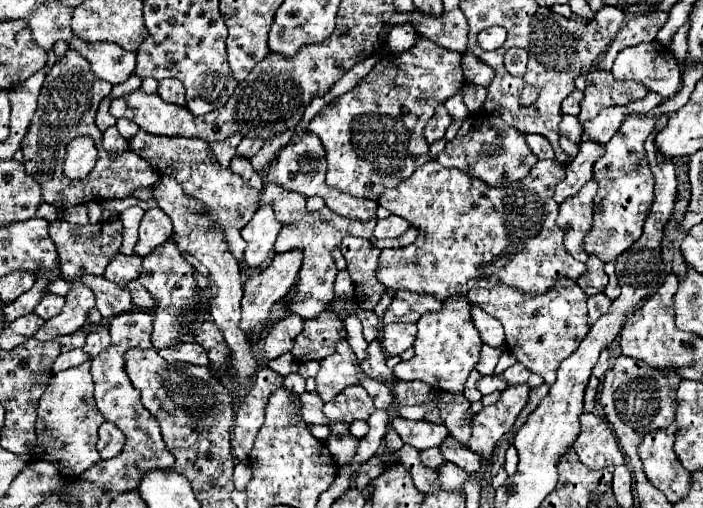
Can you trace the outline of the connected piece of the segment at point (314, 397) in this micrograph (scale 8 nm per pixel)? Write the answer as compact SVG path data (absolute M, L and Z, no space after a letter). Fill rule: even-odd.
M304 392L300 396L300 404L302 404L302 418L304 422L310 422L310 424L326 424L326 418L322 414L322 398L316 394L316 392Z

